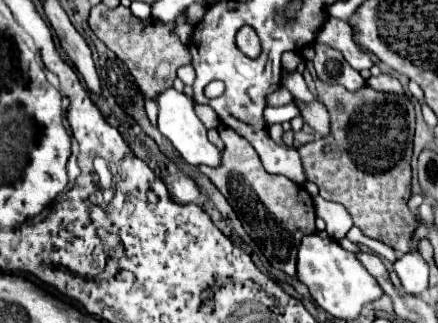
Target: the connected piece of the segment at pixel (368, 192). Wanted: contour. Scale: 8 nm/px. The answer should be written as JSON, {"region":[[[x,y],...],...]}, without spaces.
{"region":[[[316,80],[316,92],[326,108],[334,108],[334,124],[326,138],[298,148],[308,180],[320,188],[322,198],[340,202],[350,212],[354,226],[368,238],[380,240],[398,252],[410,252],[418,228],[416,216],[408,208],[412,182],[410,158],[416,124],[410,96],[384,94],[370,86],[348,92],[346,88],[330,86],[320,80]]]}

